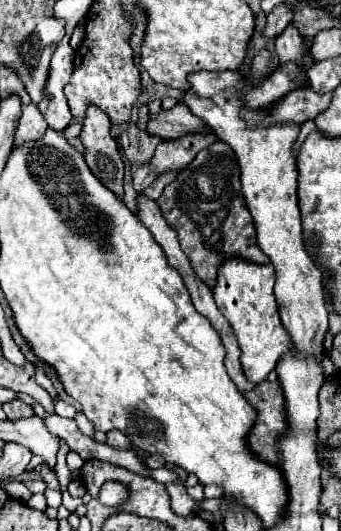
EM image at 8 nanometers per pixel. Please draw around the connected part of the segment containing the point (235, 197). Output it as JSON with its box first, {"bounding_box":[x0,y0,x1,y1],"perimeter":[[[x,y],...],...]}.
{"bounding_box":[157,141,269,289],"perimeter":[[[215,141],[205,151],[199,151],[189,167],[185,167],[157,199],[165,221],[177,231],[181,249],[189,257],[193,271],[209,289],[215,287],[217,271],[227,259],[241,257],[259,265],[269,263],[265,253],[257,247],[255,227],[243,201],[239,175],[241,171],[231,147],[223,141]]]}

